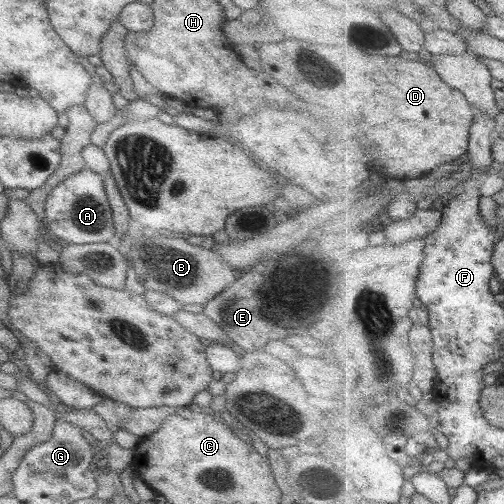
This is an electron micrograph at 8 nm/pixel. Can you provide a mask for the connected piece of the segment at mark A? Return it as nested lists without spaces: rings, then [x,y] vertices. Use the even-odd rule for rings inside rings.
[[[87,168],[70,174],[58,182],[48,194],[44,204],[44,220],[50,234],[68,244],[108,242],[114,236],[112,212],[103,187],[102,175]]]

